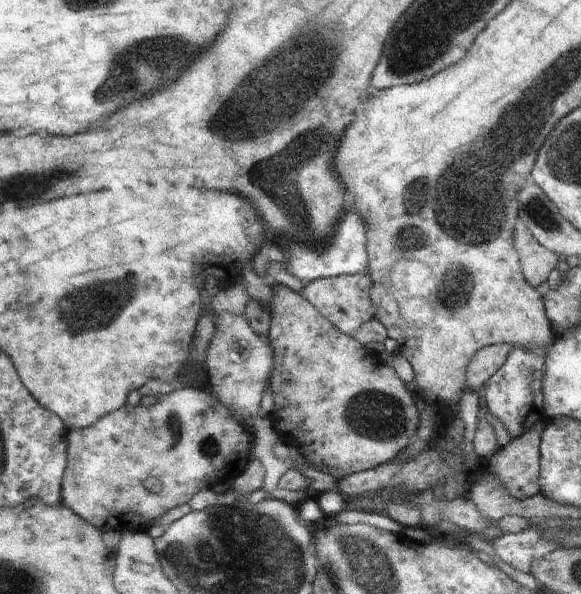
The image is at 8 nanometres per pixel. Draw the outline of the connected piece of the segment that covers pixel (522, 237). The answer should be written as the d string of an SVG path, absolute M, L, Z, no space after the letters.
M521 220L515 224L514 237L523 277L529 286L539 287L556 267L558 256L541 246Z

